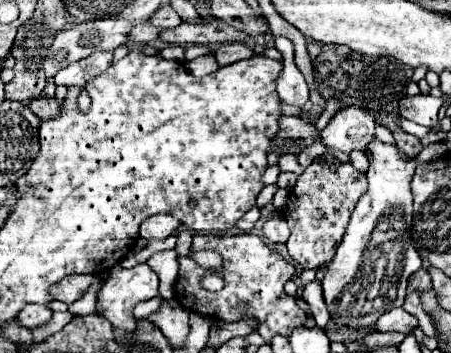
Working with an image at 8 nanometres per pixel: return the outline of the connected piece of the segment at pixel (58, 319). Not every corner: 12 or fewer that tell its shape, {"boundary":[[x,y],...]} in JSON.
{"boundary":[[69,311],[53,313],[53,321],[47,325],[47,331],[63,329],[67,321],[73,319]]}

